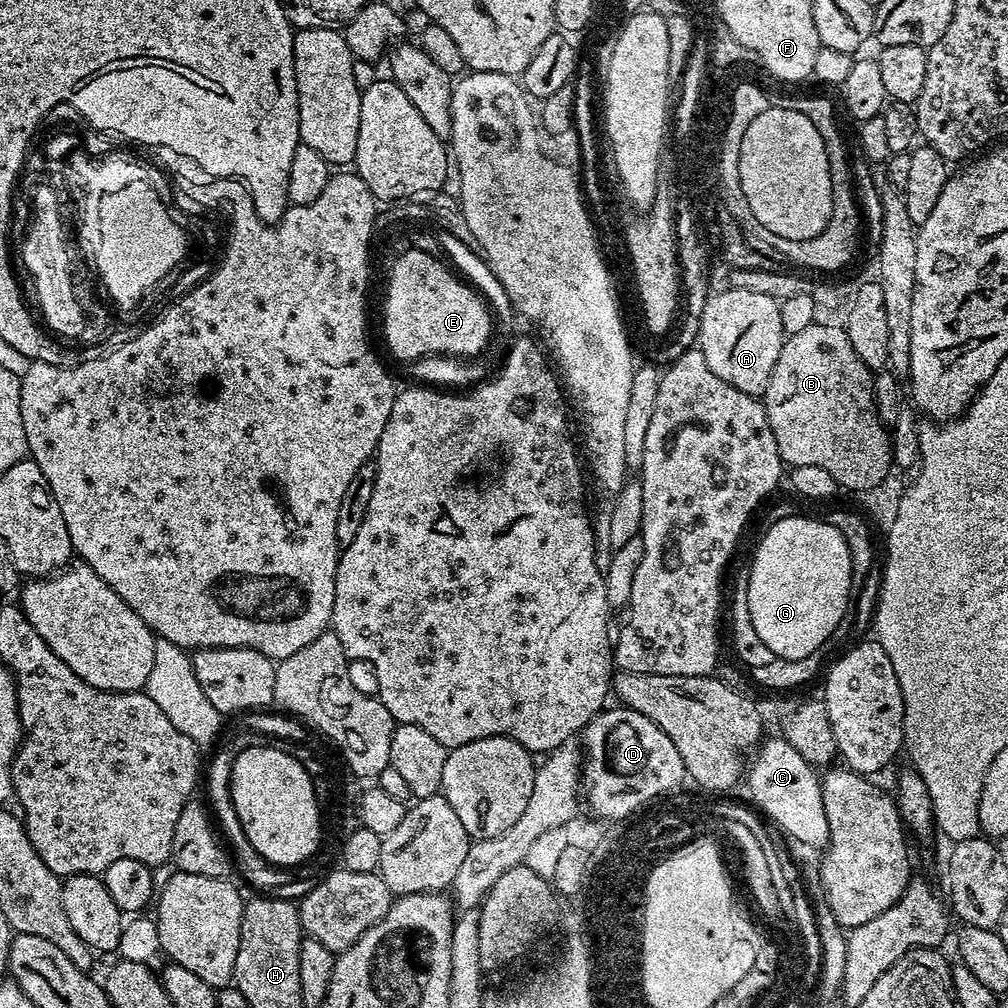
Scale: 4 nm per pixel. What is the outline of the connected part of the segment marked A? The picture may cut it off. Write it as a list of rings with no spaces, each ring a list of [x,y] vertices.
[[[748,289],[711,293],[707,295],[698,317],[696,346],[710,370],[742,393],[755,397],[763,395],[786,339],[781,326],[779,301]]]

